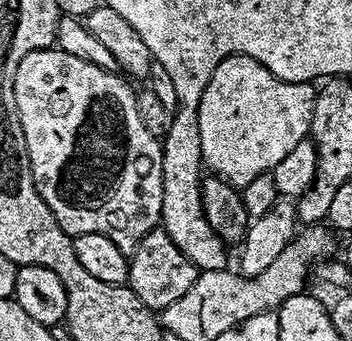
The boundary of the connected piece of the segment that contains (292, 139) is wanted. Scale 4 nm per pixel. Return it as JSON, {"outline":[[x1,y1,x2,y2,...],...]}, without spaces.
{"outline":[[252,57,226,58,214,71,210,83,206,83,206,91,200,100,198,127,204,165,212,168,209,170,220,180,237,187,243,187,258,175,271,171,309,136,317,92,317,86,307,81,294,83,278,79]]}

